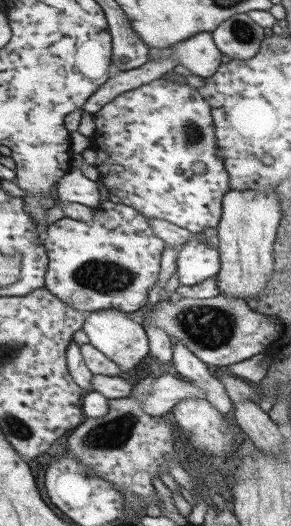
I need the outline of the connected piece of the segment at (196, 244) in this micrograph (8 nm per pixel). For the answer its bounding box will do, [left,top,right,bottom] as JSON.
[175,236,219,286]

